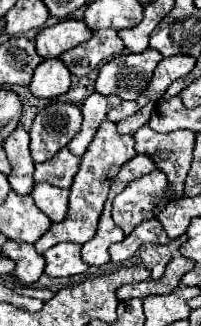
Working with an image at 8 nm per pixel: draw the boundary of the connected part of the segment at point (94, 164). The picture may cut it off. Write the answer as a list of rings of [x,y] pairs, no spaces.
[[[103,120],[89,150],[83,154],[79,172],[75,174],[73,186],[71,186],[71,196],[69,196],[69,212],[65,216],[63,222],[53,224],[37,242],[35,242],[35,250],[39,254],[43,254],[45,250],[49,250],[51,246],[59,244],[59,242],[75,242],[75,244],[85,244],[87,240],[91,240],[95,236],[97,230],[97,220],[101,216],[103,204],[107,200],[107,192],[109,192],[109,184],[111,178],[121,170],[121,166],[131,160],[135,156],[135,142],[133,136],[123,136],[117,132],[115,124],[109,120]]]

